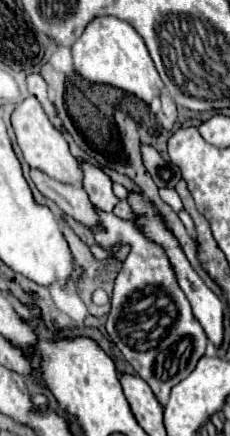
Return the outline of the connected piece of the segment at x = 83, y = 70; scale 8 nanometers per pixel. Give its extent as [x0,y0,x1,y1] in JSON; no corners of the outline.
[72,17,164,103]

